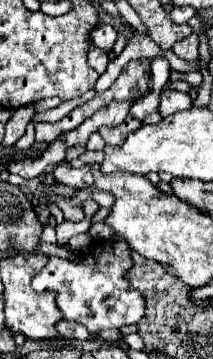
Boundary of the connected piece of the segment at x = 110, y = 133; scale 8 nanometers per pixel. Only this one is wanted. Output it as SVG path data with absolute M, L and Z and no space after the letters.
M128 115L126 121L122 121L122 125L116 125L116 127L102 127L102 129L98 129L98 133L104 137L106 145L120 147L120 145L126 141L126 137L128 137L132 131L136 131L140 125L142 125L142 123L140 123L136 117Z

